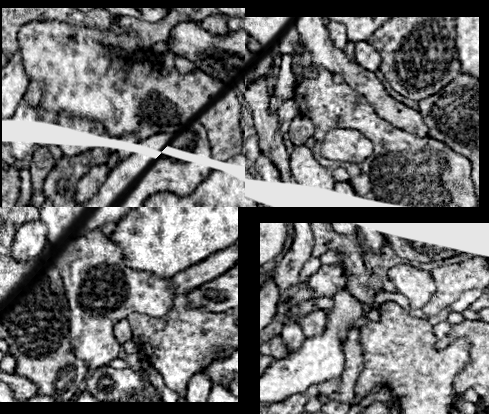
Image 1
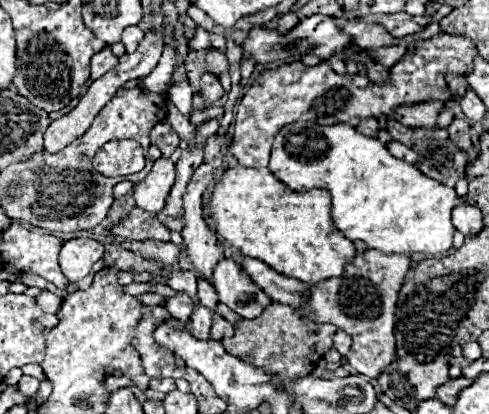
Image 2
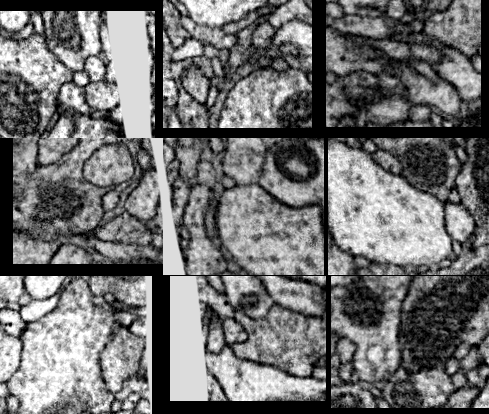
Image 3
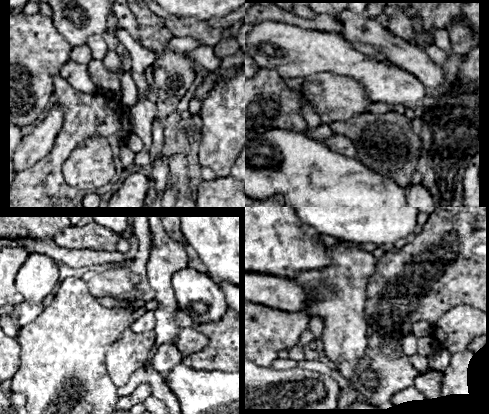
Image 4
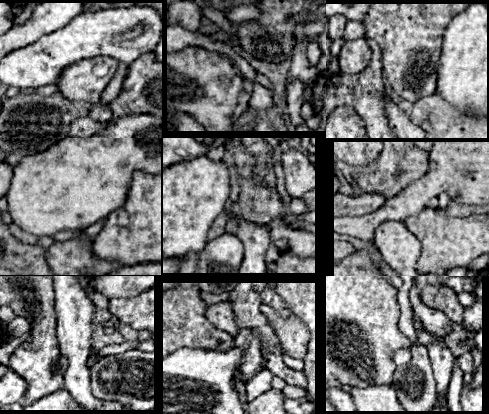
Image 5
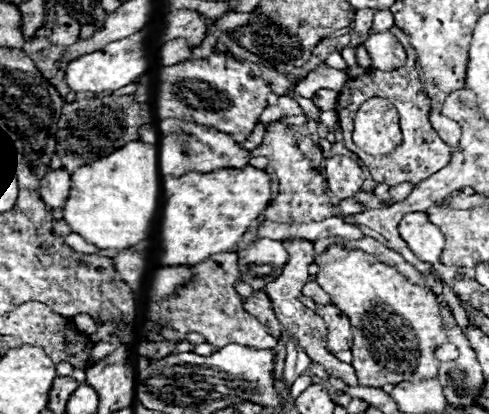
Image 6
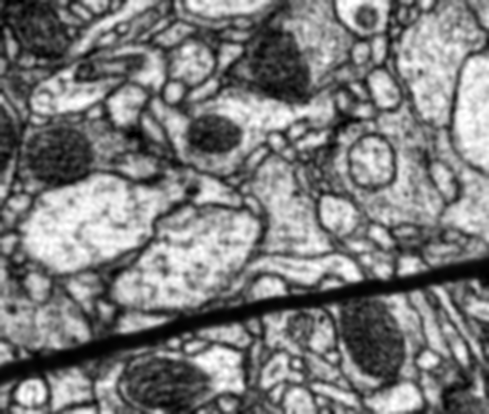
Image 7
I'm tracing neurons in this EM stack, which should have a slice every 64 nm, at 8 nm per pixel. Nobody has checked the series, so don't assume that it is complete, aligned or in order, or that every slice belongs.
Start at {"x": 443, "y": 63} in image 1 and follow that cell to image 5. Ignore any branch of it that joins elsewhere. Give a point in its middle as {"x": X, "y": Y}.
{"x": 408, "y": 25}

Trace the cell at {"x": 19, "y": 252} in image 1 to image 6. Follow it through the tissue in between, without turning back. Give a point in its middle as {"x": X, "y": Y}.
{"x": 56, "y": 185}

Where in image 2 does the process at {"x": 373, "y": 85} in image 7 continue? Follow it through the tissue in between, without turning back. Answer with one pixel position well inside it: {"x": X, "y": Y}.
{"x": 105, "y": 61}

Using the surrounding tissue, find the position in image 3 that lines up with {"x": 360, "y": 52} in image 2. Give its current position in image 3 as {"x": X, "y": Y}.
{"x": 339, "y": 54}

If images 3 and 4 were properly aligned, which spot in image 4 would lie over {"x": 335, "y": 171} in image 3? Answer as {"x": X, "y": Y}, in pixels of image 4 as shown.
{"x": 295, "y": 158}

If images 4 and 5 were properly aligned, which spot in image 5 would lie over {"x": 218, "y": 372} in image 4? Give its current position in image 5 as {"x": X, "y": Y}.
{"x": 201, "y": 348}

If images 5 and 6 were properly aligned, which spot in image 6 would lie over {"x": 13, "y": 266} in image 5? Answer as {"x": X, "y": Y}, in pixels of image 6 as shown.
{"x": 78, "y": 275}

